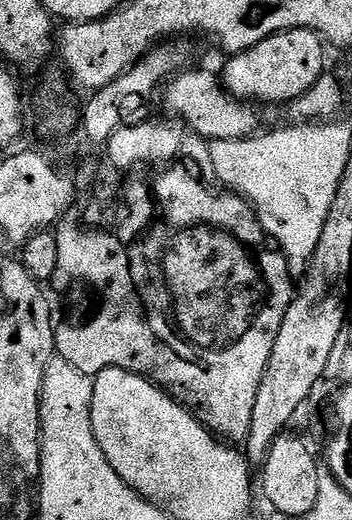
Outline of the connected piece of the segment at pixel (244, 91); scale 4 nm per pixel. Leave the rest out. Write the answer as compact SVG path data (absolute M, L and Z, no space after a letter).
M308 29L279 31L276 35L269 35L254 47L249 47L247 51L227 58L224 86L236 99L243 101L259 99L262 103L285 104L303 95L317 79L322 78L324 74L322 62L326 59L322 47L324 48L324 41L315 31Z

